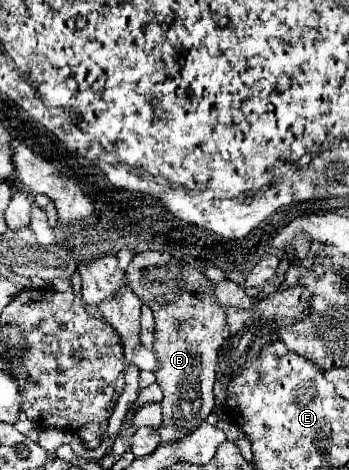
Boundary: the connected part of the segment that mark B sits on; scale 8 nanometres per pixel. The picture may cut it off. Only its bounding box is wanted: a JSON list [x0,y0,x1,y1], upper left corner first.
[125,252,229,442]

